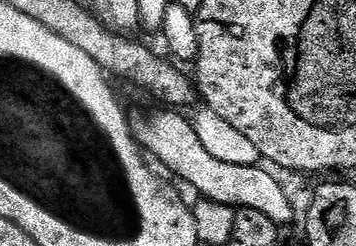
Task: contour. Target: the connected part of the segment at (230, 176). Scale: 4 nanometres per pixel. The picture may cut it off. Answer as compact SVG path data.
M162 108L148 120L142 114L131 113L129 126L137 145L151 154L172 173L190 184L203 199L226 204L235 209L254 208L265 213L270 220L284 228L294 218L294 208L279 180L261 165L238 165L223 163L215 159L202 145L202 140L194 132L191 121L184 118L181 111Z

